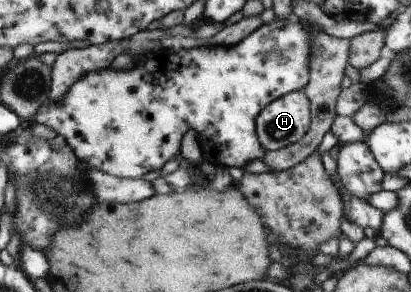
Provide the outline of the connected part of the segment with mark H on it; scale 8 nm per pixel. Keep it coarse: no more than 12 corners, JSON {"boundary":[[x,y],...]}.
{"boundary":[[302,90],[271,101],[254,119],[265,151],[296,143],[309,128]]}

